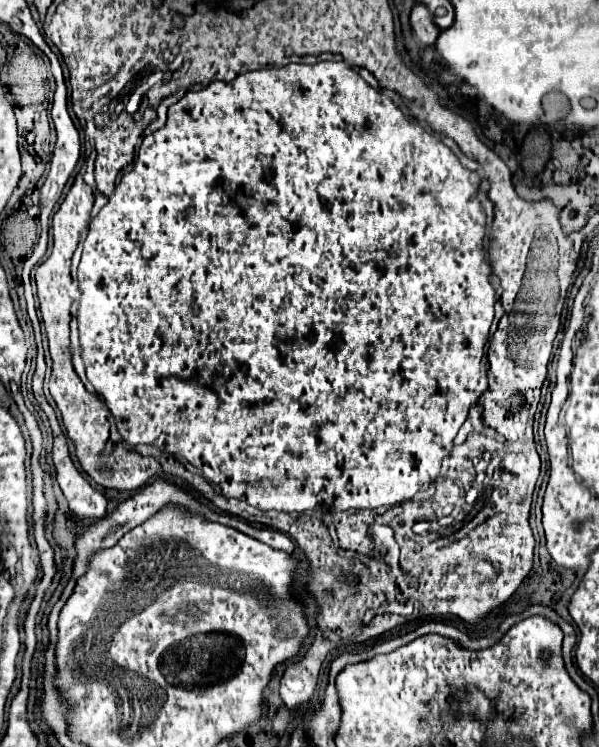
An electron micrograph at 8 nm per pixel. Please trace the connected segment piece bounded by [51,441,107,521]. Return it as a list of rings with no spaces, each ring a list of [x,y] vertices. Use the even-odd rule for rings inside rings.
[[[53,441],[53,465],[57,483],[65,493],[71,511],[83,521],[95,521],[107,515],[107,499],[93,489],[71,461],[67,441]]]

